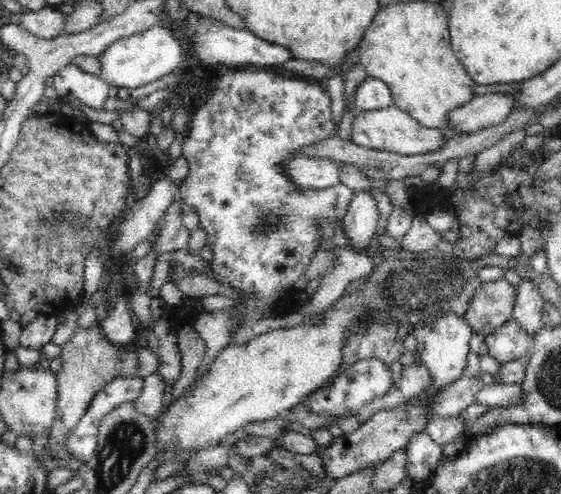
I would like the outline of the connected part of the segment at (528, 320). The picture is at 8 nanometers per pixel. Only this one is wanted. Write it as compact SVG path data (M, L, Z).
M522 278L517 286L513 318L533 338L542 330L542 303L544 298L538 290L537 284Z

